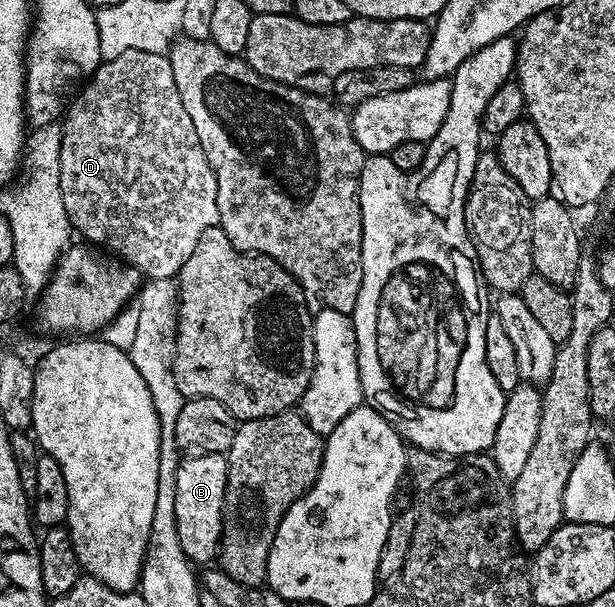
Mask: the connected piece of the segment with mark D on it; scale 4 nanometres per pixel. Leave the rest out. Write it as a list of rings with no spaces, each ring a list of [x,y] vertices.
[[[119,49],[115,54],[118,54],[115,58],[107,57],[94,73],[94,77],[79,89],[64,115],[60,144],[60,192],[64,196],[64,212],[71,227],[77,233],[79,230],[86,237],[83,239],[87,243],[97,244],[113,252],[122,261],[135,266],[147,279],[173,279],[182,271],[184,260],[192,256],[200,236],[204,236],[208,228],[218,225],[216,176],[200,144],[200,136],[196,136],[192,116],[188,116],[188,108],[184,108],[184,100],[180,100],[180,92],[176,88],[176,76],[172,76],[172,64],[169,57],[165,53],[157,54],[131,49]]]

